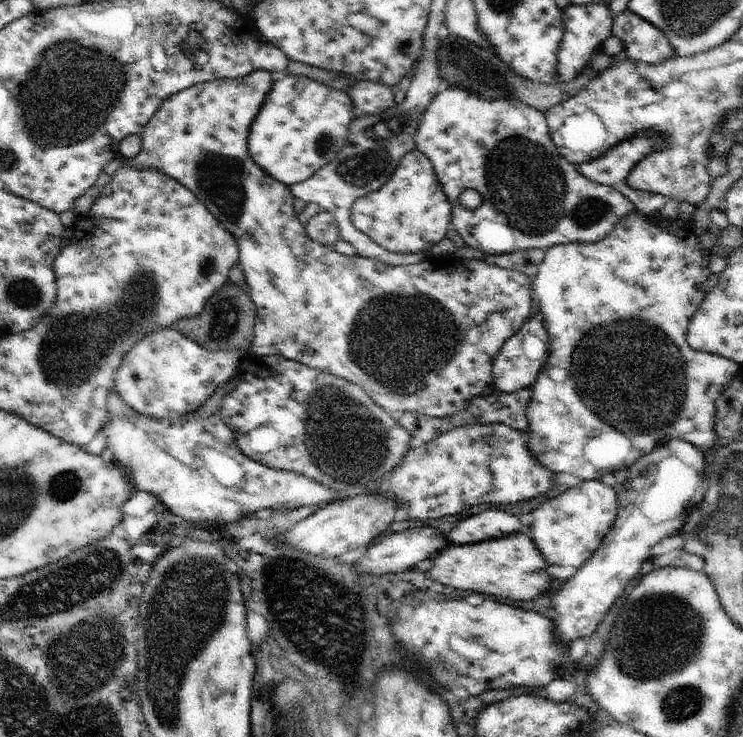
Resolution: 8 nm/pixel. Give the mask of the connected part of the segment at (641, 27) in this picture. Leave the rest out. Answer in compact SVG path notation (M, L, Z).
M628 9L614 18L612 34L622 42L622 55L633 62L658 65L674 56L664 32Z

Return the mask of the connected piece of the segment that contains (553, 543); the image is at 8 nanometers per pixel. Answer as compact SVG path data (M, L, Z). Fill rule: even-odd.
M605 479L583 481L577 487L547 500L531 512L534 522L526 534L535 542L541 555L556 566L580 568L600 546L600 542L618 516L617 491Z

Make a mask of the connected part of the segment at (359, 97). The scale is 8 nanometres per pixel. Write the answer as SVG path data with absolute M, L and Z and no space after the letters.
M357 81L344 92L348 93L358 114L380 114L396 104L391 88L379 82Z

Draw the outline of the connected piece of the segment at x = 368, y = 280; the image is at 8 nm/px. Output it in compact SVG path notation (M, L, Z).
M258 69L242 78L238 79L216 79L207 83L198 83L193 84L191 87L187 89L181 90L178 94L171 96L164 100L162 104L158 107L158 110L152 115L152 118L146 123L146 126L142 129L142 148L140 152L133 158L129 160L123 159L123 165L126 163L129 164L129 167L150 167L156 170L161 170L164 172L165 175L171 176L183 184L188 190L191 190L203 203L205 203L206 208L212 213L212 216L220 222L220 224L225 228L228 229L228 232L231 232L237 240L238 248L239 248L239 267L244 273L249 297L252 299L252 302L255 304L256 307L256 324L253 328L253 341L251 342L251 347L248 350L248 353L252 353L254 355L258 355L259 357L265 357L268 355L282 355L285 356L287 359L292 359L306 366L317 368L318 370L323 370L324 372L336 375L337 377L345 378L354 384L357 384L362 390L365 390L368 393L368 396L371 396L383 409L386 409L390 412L391 415L398 415L400 413L404 413L406 411L415 412L418 414L428 415L431 417L451 417L452 415L458 414L462 409L466 408L466 405L472 398L475 396L481 395L484 390L488 389L489 386L492 385L493 382L493 364L500 352L500 349L504 346L504 343L516 334L524 323L535 313L536 304L534 303L534 296L533 296L533 278L526 276L524 273L513 271L512 269L503 269L497 266L490 265L487 261L479 261L479 260L472 260L472 259L462 259L456 254L451 255L442 255L441 257L432 257L429 256L428 258L422 260L421 262L411 264L411 265L399 265L399 266L392 266L386 265L381 263L380 260L371 259L368 257L363 257L358 254L348 256L342 253L339 253L335 249L335 245L323 245L317 242L314 242L305 231L305 227L300 223L298 219L298 214L294 212L294 199L295 196L292 194L290 187L285 185L283 182L277 181L274 177L270 176L264 169L261 169L250 156L248 147L247 147L247 136L249 135L250 125L258 111L262 108L264 104L266 95L271 91L272 85L274 81L277 79L278 75L271 73L269 70L266 69Z

